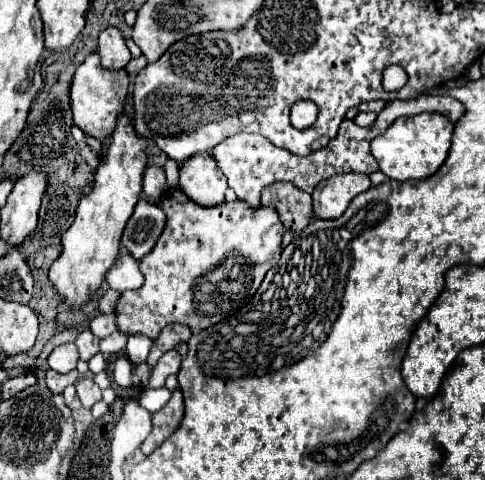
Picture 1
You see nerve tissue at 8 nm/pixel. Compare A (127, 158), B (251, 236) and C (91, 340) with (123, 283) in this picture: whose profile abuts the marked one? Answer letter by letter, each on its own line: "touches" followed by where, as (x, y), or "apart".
A: touches (112, 264)
B: touches (143, 281)
C: apart

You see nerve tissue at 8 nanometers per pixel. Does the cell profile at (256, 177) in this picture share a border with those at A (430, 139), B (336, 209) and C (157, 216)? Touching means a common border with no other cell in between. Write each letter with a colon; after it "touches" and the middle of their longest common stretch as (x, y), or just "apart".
A: touches (395, 120)
B: touches (338, 174)
C: apart

